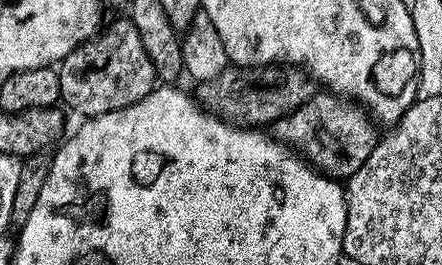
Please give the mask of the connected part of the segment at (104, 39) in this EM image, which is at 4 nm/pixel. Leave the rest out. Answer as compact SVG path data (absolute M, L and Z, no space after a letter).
M130 18L109 24L106 25L107 32L105 28L92 40L77 46L77 50L68 54L57 68L61 82L60 101L68 109L71 107L73 111L80 112L83 118L133 106L133 102L141 102L141 98L157 87L153 62L149 62L149 54L145 54L145 45L141 42L141 34L137 34L137 26L133 26Z

